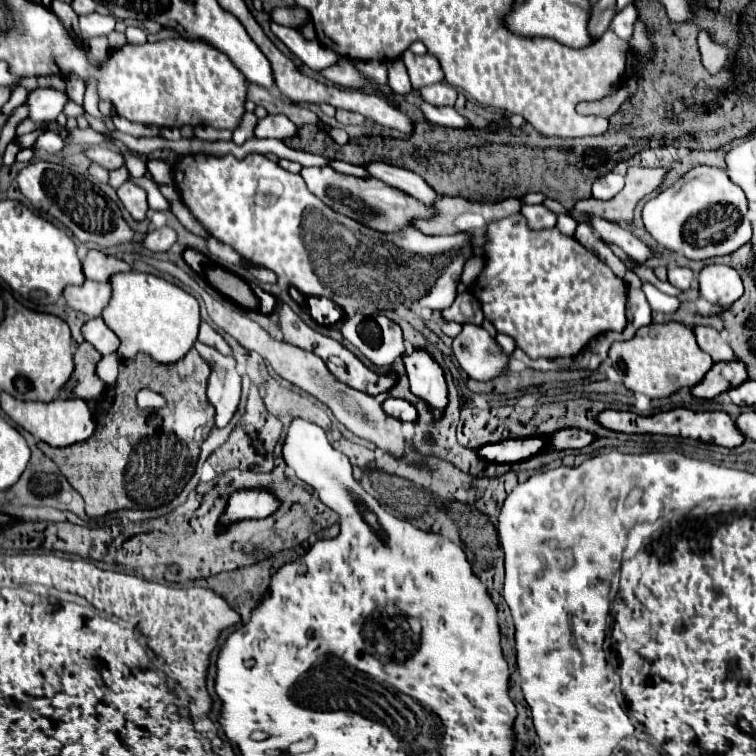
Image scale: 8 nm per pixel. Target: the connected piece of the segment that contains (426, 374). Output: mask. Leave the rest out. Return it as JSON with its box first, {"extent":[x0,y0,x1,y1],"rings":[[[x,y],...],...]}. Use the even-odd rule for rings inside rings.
{"extent":[403,349,447,413],"rings":[[[423,349],[403,355],[403,363],[411,381],[411,393],[425,399],[435,413],[447,407],[447,385],[439,363]]]}

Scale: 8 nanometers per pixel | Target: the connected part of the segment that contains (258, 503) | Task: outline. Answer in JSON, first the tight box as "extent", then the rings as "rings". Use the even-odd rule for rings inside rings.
{"extent":[221,489,279,525],"rings":[[[239,489],[231,493],[225,513],[221,517],[221,525],[231,525],[241,519],[259,519],[269,517],[279,507],[279,499],[269,491],[253,491]]]}

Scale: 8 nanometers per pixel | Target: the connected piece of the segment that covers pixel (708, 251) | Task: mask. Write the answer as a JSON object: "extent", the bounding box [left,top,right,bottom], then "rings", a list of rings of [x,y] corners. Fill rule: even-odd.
{"extent":[643,165,751,259],"rings":[[[701,165],[691,169],[685,177],[681,177],[673,187],[661,191],[655,199],[649,199],[643,207],[643,223],[651,237],[665,249],[673,253],[683,253],[689,259],[709,259],[719,255],[731,255],[741,245],[751,239],[751,223],[747,221],[747,199],[739,185],[731,183],[727,171],[721,167]]]}

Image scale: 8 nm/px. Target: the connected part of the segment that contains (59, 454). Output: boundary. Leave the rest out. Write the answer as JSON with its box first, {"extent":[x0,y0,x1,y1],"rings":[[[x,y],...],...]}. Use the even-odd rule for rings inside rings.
{"extent":[39,349,215,517],"rings":[[[191,349],[183,359],[171,365],[163,365],[147,357],[145,353],[137,353],[133,359],[123,359],[119,365],[119,381],[111,389],[115,393],[115,403],[109,409],[107,417],[97,431],[83,443],[75,443],[63,449],[51,447],[39,441],[39,449],[59,465],[59,471],[67,477],[75,491],[85,499],[85,513],[89,517],[103,517],[107,513],[119,509],[155,509],[171,503],[183,487],[193,477],[201,443],[207,439],[211,429],[215,427],[215,409],[207,401],[207,379],[211,375],[211,365]],[[149,387],[161,393],[167,399],[167,407],[161,411],[139,411],[135,407],[135,395],[139,389]]]}

